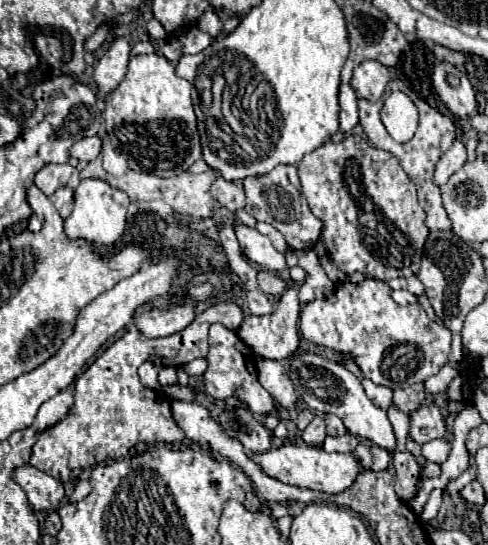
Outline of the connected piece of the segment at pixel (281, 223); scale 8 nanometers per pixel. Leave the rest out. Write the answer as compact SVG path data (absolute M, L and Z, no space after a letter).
M281 164L281 166L275 166L267 174L247 176L247 178L243 178L243 188L247 194L245 210L251 216L255 216L259 222L267 222L273 228L277 228L285 236L289 248L307 250L307 248L315 246L319 232L323 228L323 222L319 222L319 218L315 218L313 212L309 210L303 194L301 194L301 184L299 184L295 166Z

